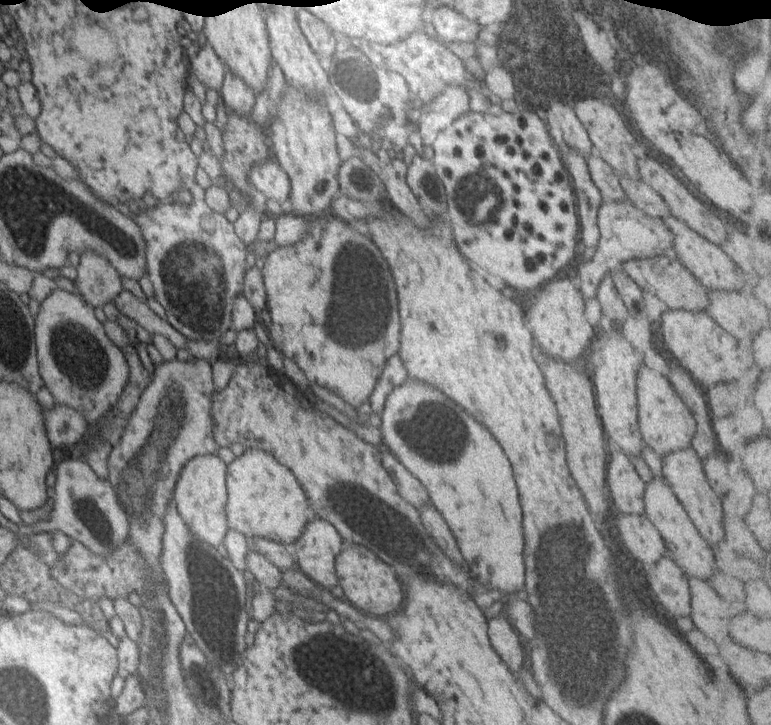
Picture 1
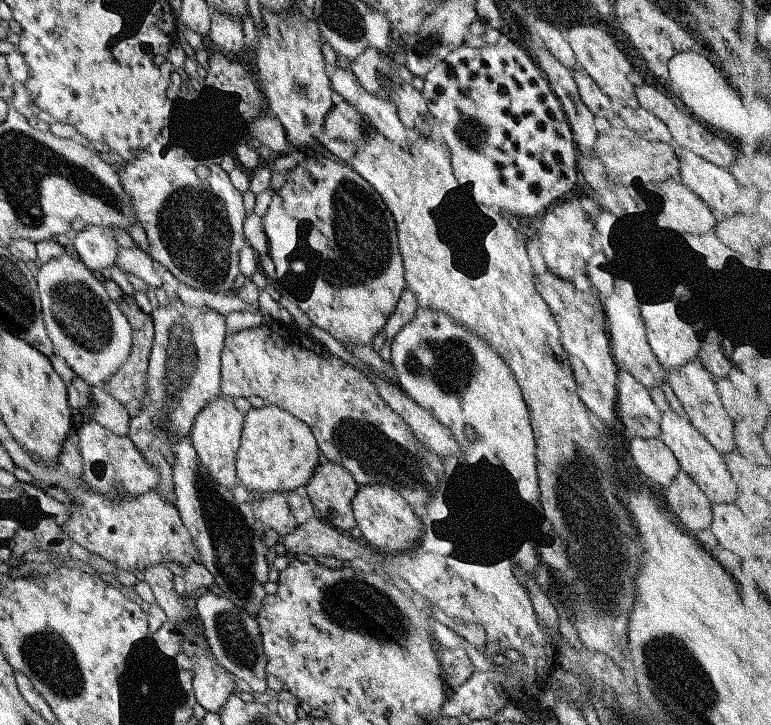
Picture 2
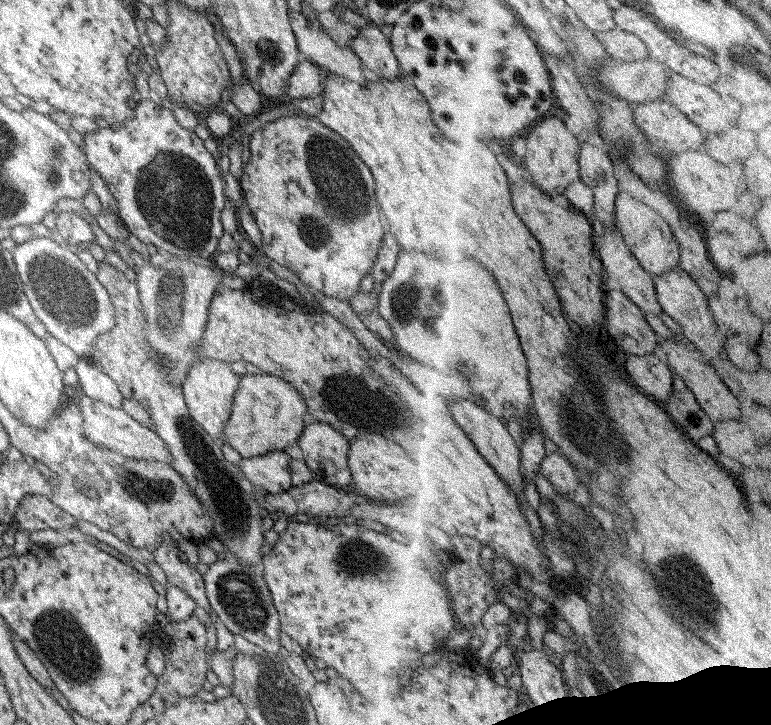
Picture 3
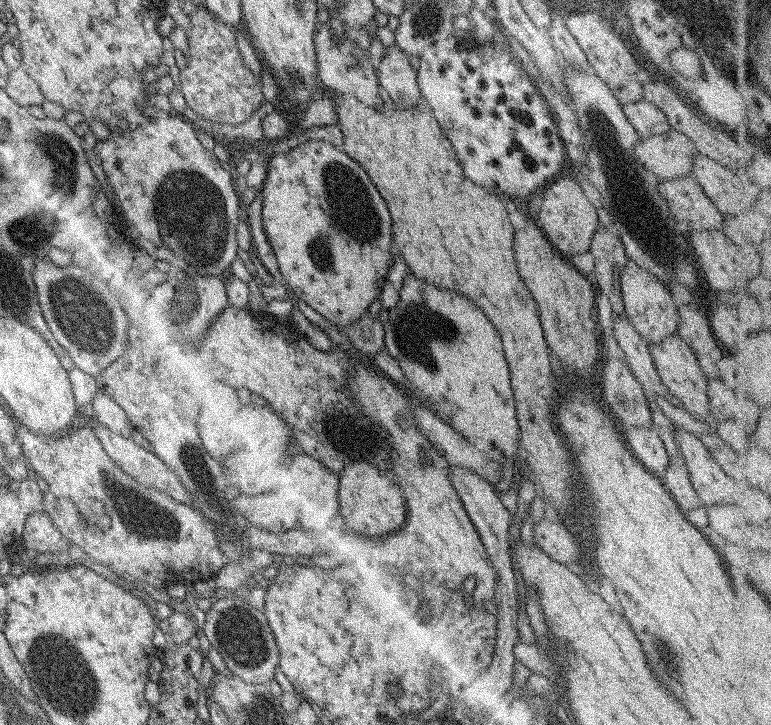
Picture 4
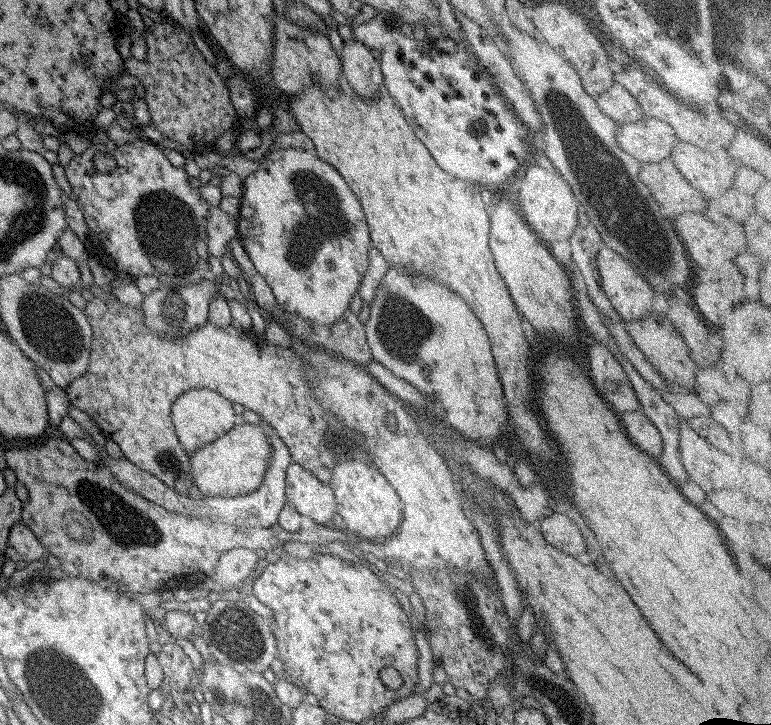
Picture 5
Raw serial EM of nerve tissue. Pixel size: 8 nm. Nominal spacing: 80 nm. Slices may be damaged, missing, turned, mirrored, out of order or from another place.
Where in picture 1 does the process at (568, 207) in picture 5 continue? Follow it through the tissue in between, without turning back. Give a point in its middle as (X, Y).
(557, 319)

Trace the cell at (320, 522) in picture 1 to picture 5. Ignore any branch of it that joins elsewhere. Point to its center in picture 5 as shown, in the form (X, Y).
(305, 493)

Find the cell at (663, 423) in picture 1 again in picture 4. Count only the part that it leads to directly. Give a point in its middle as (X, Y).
(649, 307)

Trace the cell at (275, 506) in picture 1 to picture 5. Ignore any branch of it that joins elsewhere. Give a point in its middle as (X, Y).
(236, 465)

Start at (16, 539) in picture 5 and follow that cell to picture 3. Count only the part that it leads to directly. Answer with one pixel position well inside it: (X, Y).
(37, 513)

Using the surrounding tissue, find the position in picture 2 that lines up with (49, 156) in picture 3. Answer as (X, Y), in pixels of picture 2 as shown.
(74, 176)

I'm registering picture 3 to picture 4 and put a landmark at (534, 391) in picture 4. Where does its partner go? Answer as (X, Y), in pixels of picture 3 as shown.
(534, 326)

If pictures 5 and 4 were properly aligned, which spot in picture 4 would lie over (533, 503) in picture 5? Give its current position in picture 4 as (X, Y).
(534, 509)

